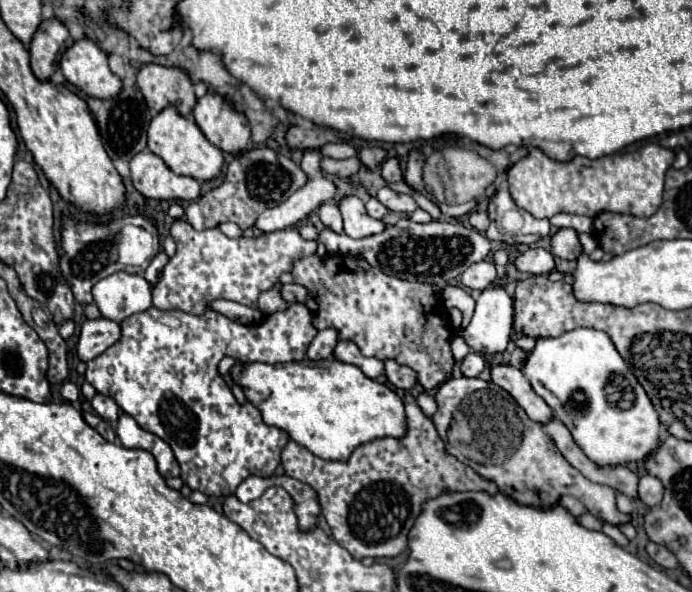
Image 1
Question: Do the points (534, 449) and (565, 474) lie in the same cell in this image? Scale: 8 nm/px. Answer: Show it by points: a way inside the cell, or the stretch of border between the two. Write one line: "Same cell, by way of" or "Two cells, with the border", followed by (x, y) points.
Same cell, by way of (557, 473)

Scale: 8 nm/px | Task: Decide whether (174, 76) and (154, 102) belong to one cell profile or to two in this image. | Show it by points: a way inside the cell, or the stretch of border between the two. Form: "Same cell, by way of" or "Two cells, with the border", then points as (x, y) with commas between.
Same cell, by way of (160, 88)

